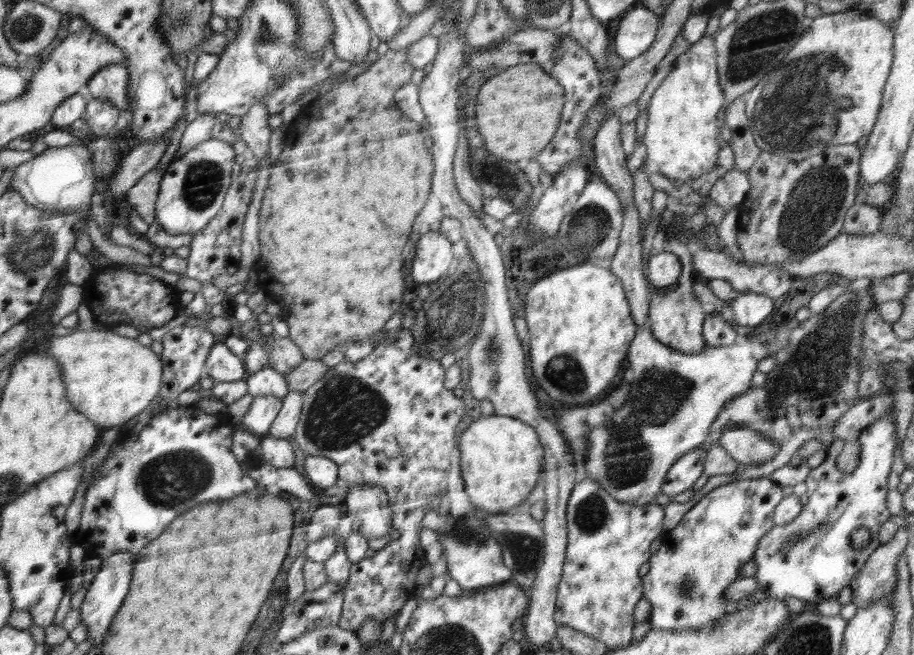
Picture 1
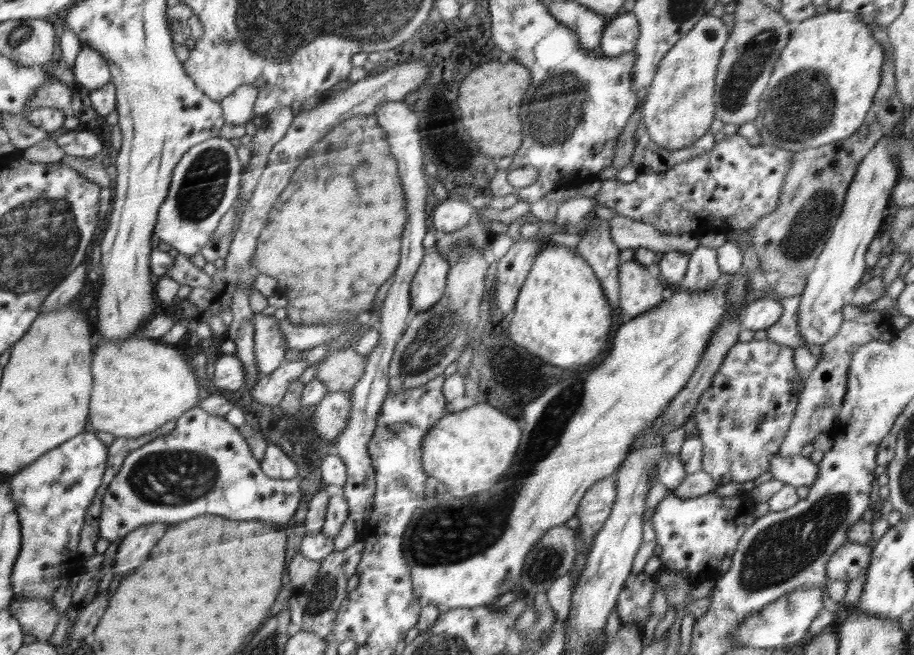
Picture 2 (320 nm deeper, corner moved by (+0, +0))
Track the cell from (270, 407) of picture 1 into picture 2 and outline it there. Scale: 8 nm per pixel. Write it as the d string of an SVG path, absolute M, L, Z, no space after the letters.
M287 359L273 373L260 376L253 384L250 388L253 399L268 406L280 404L291 382L297 380L306 368L305 361Z

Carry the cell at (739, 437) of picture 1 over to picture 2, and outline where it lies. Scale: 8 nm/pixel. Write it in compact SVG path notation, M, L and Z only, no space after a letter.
M774 455L768 472L772 474L773 479L796 489L801 486L812 487L814 480L818 479L817 466L808 457L801 455L792 457Z

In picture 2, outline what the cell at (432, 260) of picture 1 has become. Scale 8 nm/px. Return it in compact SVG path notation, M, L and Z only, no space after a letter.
M432 249L432 254L424 255L412 279L408 320L432 308L442 298L450 268L438 251Z

